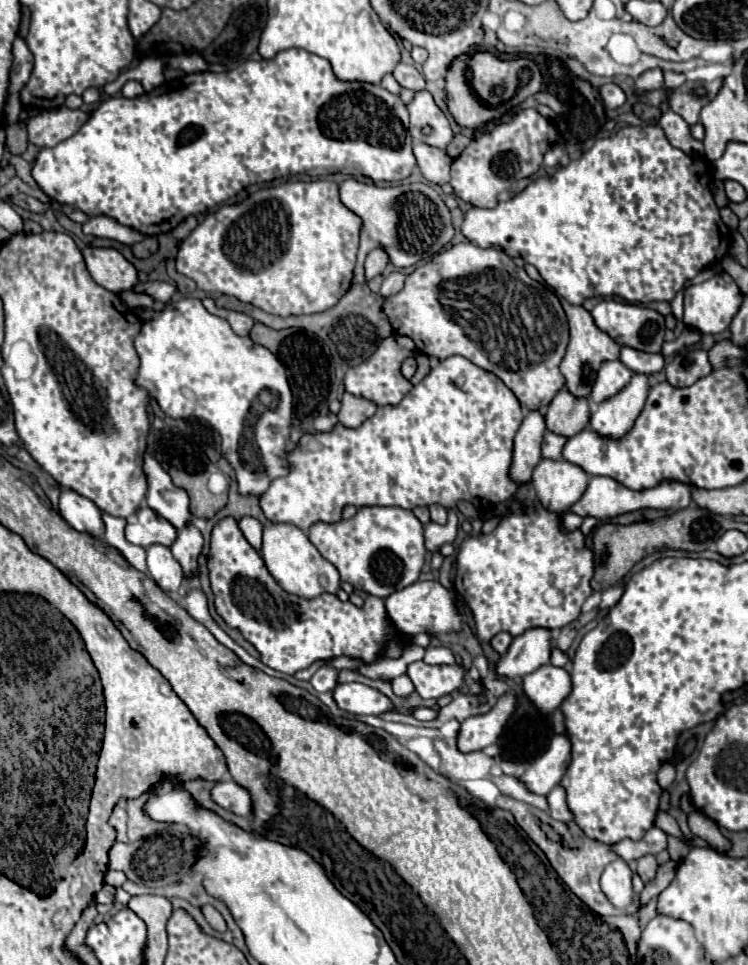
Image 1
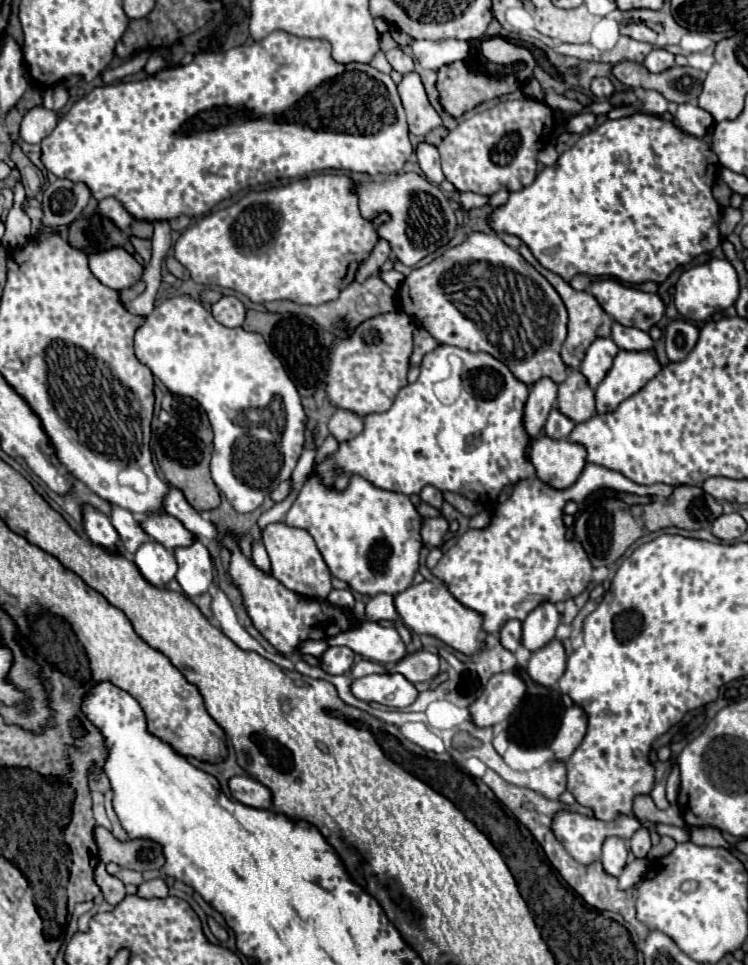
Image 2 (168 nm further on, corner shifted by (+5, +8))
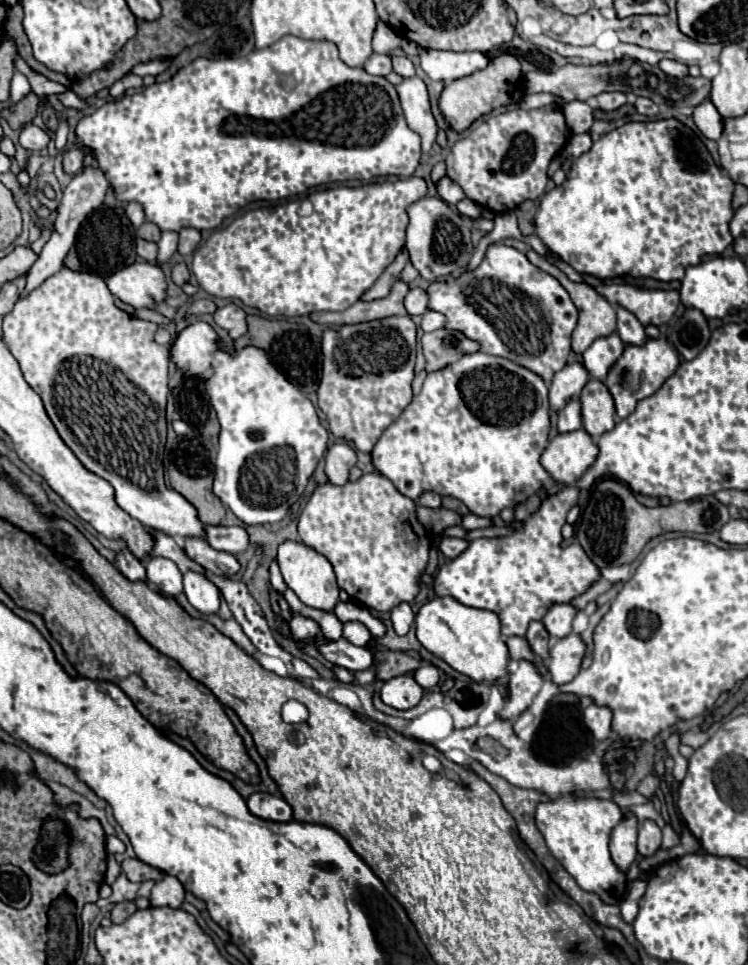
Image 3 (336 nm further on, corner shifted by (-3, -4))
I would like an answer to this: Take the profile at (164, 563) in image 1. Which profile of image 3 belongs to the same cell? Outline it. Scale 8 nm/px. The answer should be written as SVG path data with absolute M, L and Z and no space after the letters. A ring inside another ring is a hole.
M152 557L146 565L146 571L148 571L148 581L154 583L160 593L170 597L182 593L182 573L174 561L166 557Z

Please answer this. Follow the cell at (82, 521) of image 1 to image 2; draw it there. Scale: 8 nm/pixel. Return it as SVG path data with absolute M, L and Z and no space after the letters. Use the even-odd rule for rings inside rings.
M84 505L84 509L82 509L82 527L92 543L102 545L112 553L118 551L118 547L116 547L118 533L114 533L110 519L104 513L100 513L98 509L94 509L92 505Z

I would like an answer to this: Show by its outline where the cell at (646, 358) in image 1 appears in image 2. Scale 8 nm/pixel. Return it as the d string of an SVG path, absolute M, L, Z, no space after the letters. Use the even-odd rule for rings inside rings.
M618 323L612 325L612 341L624 349L624 351L650 351L654 347L654 341L648 333L642 333L634 327L622 327Z

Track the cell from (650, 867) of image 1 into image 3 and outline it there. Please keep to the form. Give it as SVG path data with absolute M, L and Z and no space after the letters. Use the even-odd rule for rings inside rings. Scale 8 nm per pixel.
M644 821L638 829L638 853L642 857L654 855L660 849L662 831L654 821Z

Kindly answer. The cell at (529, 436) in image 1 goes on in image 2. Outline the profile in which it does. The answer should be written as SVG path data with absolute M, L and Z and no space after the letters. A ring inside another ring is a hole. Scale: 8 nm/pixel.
M542 379L536 385L532 385L524 407L524 419L522 419L522 425L530 439L534 439L542 431L546 417L552 405L556 403L556 389L558 389L556 383L552 383L550 379Z

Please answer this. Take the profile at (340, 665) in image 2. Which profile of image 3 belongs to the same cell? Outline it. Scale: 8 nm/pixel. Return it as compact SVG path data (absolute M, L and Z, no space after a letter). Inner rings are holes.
M318 635L314 639L314 645L322 653L324 659L348 671L364 671L372 665L372 659L374 659L370 649L352 645L346 637L340 637L338 641L330 641L324 635Z

